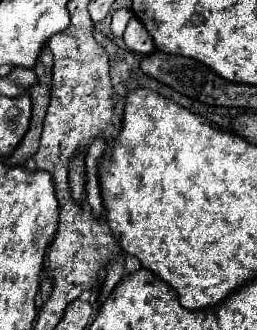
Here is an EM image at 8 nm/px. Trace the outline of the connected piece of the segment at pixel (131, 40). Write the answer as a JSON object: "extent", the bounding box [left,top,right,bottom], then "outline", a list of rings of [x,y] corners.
{"extent":[122,17,154,55],"outline":[[[136,17],[130,19],[122,39],[124,39],[126,47],[130,47],[132,51],[136,51],[140,55],[150,55],[154,51],[154,43],[152,43],[148,29],[144,25],[140,25],[140,21],[136,21]]]}

